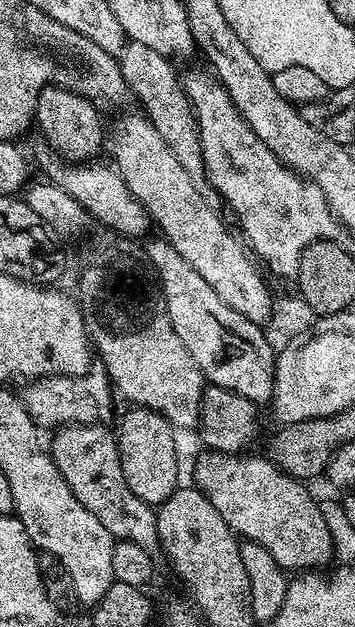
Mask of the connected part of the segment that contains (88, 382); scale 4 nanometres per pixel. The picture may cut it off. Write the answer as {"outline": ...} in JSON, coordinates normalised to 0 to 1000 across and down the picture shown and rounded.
{"outline":[[[251,589],[237,598],[138,598],[82,609],[70,617],[79,619],[62,628],[62,641],[79,663],[113,684],[158,684],[197,675],[293,678],[315,662],[318,625],[310,622],[304,593],[290,589]]]}

